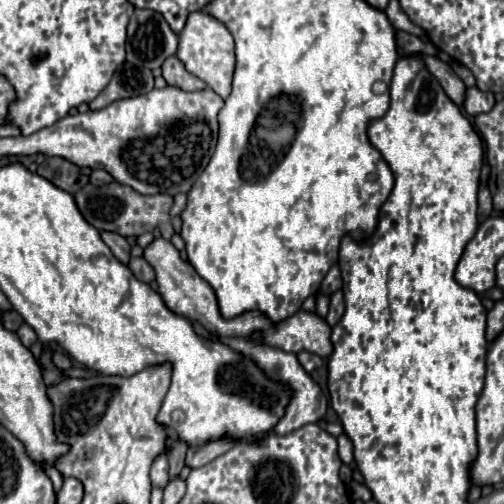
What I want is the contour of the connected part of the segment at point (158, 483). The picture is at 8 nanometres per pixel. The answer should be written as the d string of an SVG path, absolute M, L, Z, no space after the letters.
M160 455L156 461L154 461L154 465L152 465L152 471L150 471L150 477L152 477L152 485L154 487L160 487L160 489L164 489L166 487L166 483L168 483L168 459L166 459L166 455Z

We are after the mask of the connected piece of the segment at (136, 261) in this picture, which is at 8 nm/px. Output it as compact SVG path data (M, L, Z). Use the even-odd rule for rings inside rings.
M132 257L128 267L130 267L130 271L134 273L136 279L140 279L140 281L144 281L144 283L152 283L152 281L154 281L154 269L148 265L146 259L142 259L142 257Z

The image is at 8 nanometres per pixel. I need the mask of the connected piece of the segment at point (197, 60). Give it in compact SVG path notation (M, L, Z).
M204 11L190 13L184 29L180 31L180 43L178 43L176 57L184 63L184 67L192 75L206 81L206 85L214 89L222 99L230 95L232 75L234 75L234 39L230 31L224 27L224 23L220 23L218 19L210 17Z

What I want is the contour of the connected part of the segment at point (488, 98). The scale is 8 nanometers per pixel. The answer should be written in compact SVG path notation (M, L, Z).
M472 87L466 91L466 101L464 101L464 109L468 115L478 115L478 113L486 113L488 109L492 109L494 105L494 93L484 93L478 87Z

